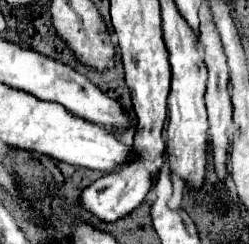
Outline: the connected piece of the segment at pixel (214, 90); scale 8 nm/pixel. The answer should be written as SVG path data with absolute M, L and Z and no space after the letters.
M212 21L200 23L200 35L198 41L204 49L204 63L208 67L208 81L206 81L206 107L208 107L208 121L210 121L210 137L214 145L214 165L216 165L216 175L220 181L226 179L226 155L228 155L228 137L226 129L232 123L232 103L230 103L230 75L228 75L228 65L226 65L226 55L222 49L220 35L214 27Z

